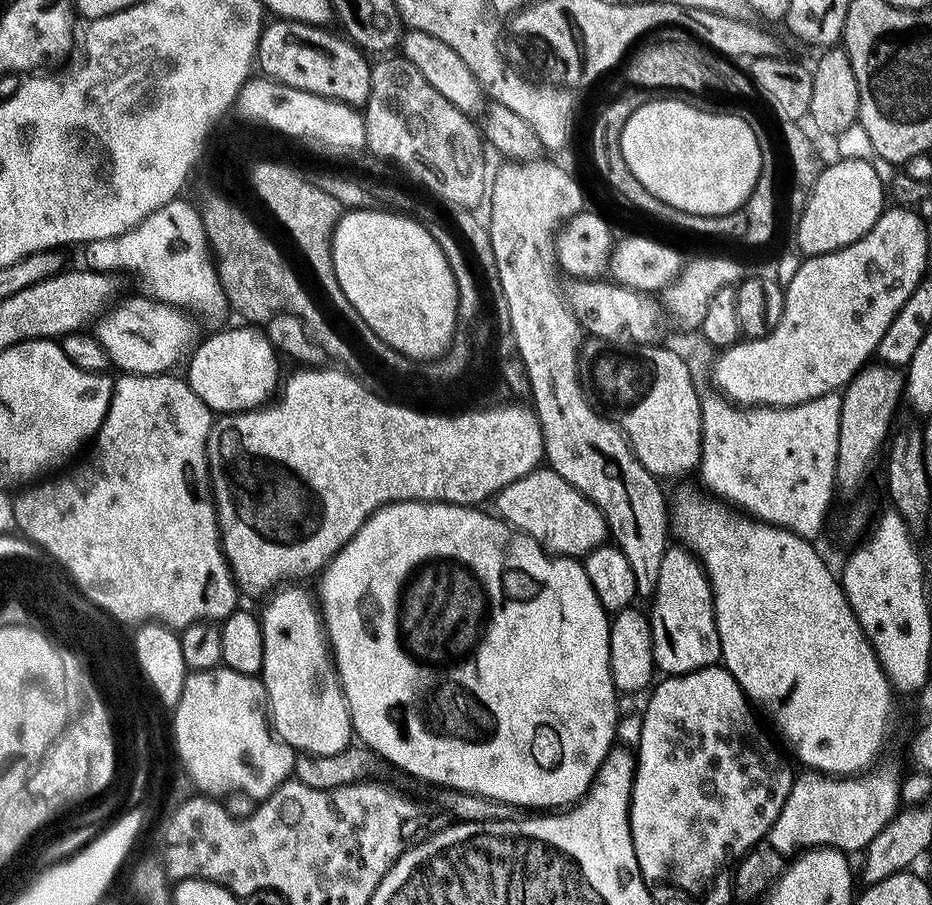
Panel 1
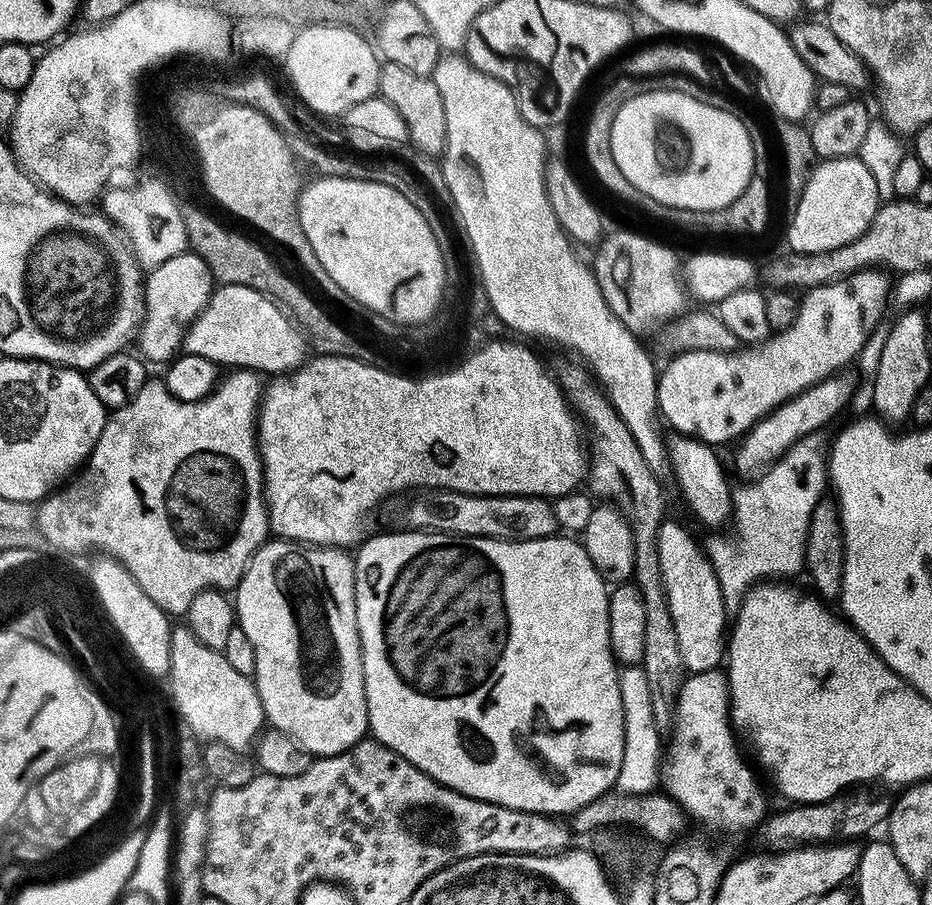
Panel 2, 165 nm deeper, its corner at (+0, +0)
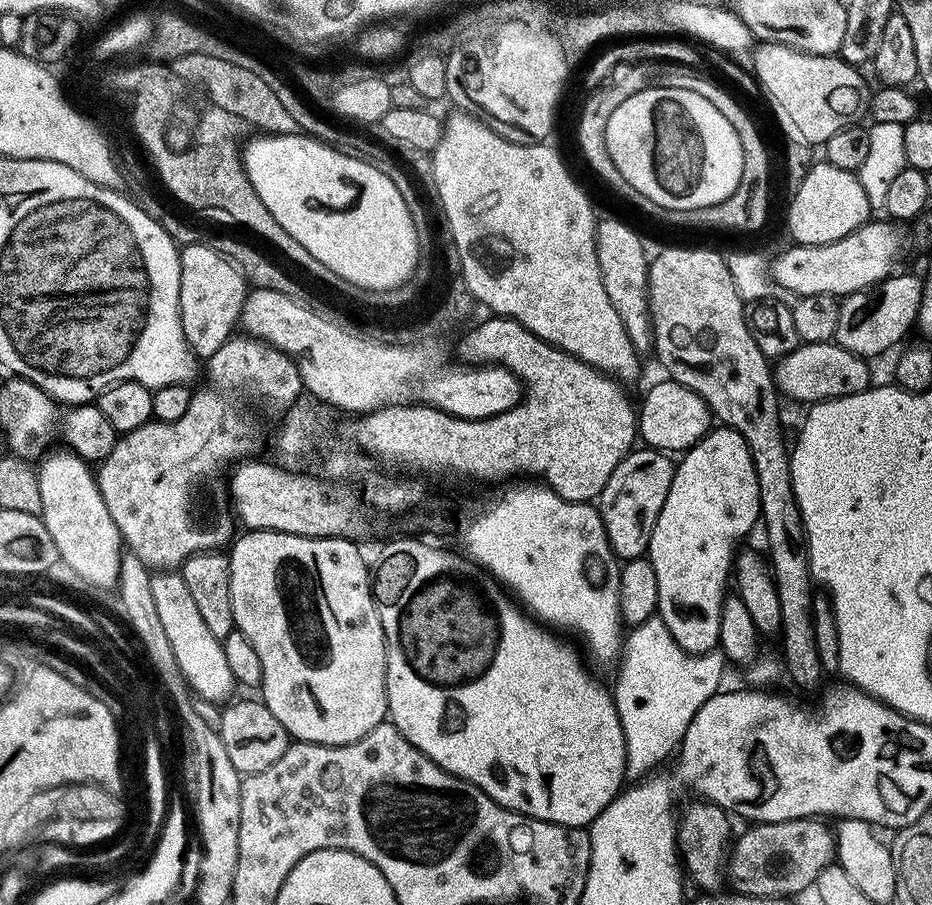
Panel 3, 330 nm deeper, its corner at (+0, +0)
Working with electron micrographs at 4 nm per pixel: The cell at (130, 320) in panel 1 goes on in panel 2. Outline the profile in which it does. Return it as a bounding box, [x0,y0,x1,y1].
[186,284,306,374]

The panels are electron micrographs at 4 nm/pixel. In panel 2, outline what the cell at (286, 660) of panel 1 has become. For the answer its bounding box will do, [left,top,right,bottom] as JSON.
[234,538,368,757]

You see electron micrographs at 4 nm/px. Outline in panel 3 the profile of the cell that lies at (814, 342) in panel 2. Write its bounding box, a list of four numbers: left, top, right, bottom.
[638,379,714,454]

